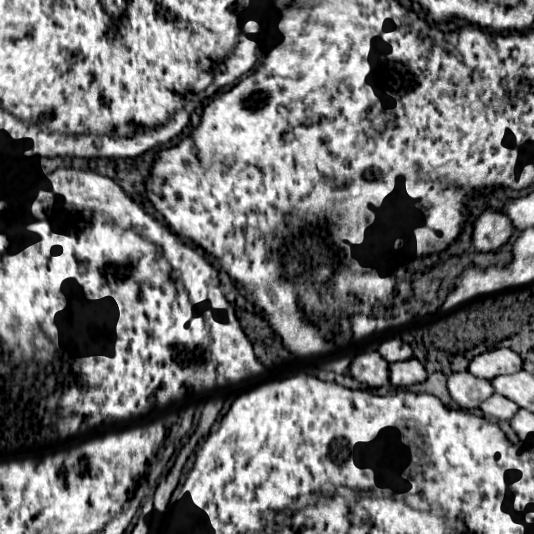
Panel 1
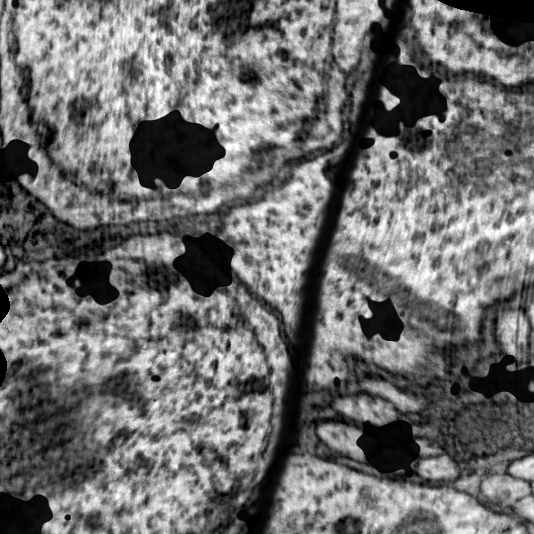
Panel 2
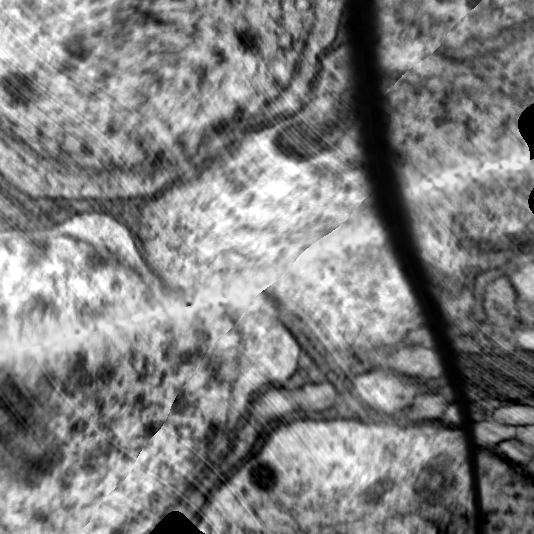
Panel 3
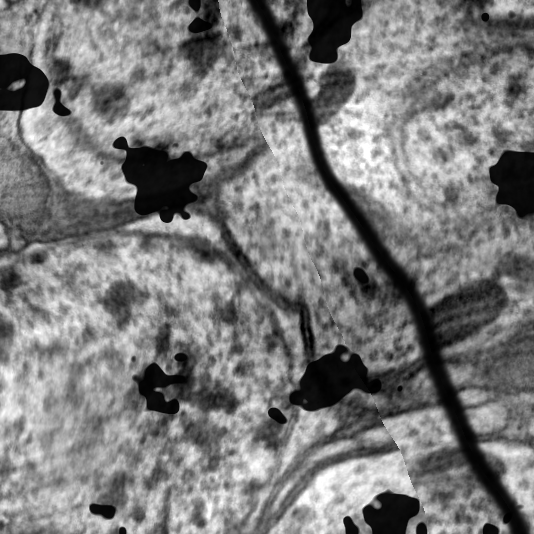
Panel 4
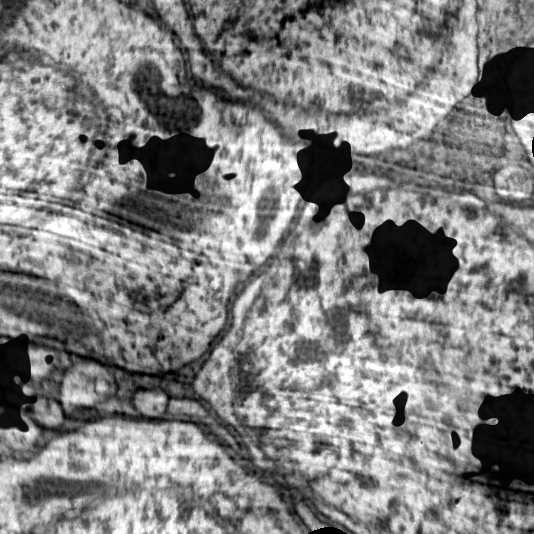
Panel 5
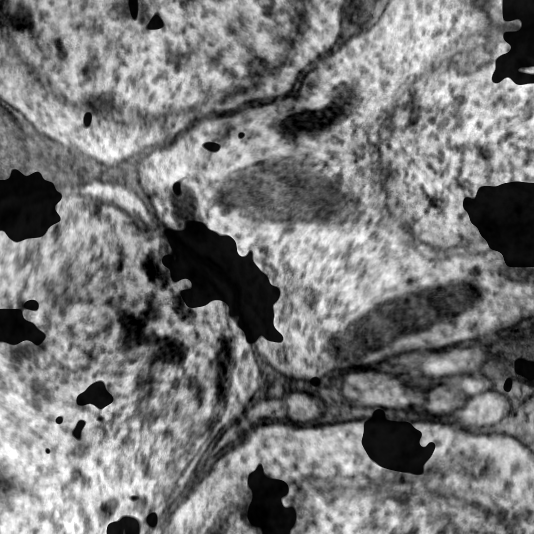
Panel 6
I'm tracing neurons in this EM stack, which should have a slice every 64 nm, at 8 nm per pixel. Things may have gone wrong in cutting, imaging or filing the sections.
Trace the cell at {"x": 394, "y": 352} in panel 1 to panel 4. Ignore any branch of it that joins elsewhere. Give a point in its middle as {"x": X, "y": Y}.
{"x": 469, "y": 397}

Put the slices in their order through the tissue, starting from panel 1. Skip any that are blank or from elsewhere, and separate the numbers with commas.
1, 2, 3, 4, 5, 6

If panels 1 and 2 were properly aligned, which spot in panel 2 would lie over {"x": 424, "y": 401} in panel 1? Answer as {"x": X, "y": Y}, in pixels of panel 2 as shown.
{"x": 446, "y": 497}

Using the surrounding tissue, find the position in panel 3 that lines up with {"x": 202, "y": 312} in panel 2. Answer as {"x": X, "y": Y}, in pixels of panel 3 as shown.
{"x": 119, "y": 300}

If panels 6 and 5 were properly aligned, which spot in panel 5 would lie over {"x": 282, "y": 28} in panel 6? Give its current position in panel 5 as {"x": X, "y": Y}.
{"x": 201, "y": 2}

